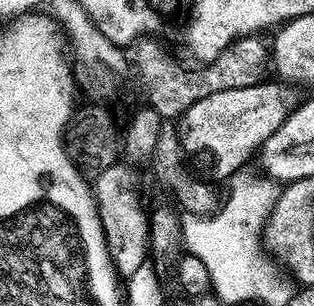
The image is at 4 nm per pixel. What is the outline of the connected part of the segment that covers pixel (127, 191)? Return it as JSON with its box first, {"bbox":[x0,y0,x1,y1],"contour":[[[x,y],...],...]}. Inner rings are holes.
{"bbox":[91,165,150,277],"contour":[[[114,165],[96,176],[91,190],[97,201],[99,221],[103,225],[103,233],[113,270],[118,276],[128,277],[135,269],[147,262],[150,254],[149,225],[147,211],[141,208],[141,199],[137,196],[137,187],[133,184],[133,175],[127,168]]]}

